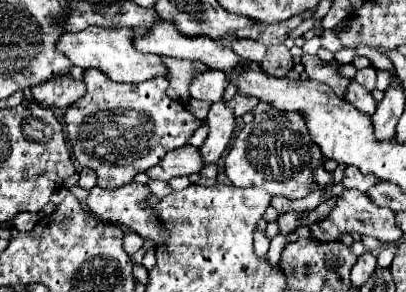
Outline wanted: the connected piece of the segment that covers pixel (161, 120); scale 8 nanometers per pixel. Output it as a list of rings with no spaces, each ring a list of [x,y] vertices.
[[[86,70],[84,82],[88,92],[66,114],[66,132],[80,166],[88,166],[98,174],[98,186],[106,190],[130,184],[136,174],[156,166],[168,150],[188,144],[196,128],[202,124],[182,102],[174,102],[166,94],[168,78],[158,76],[140,84],[110,82],[100,70]]]

